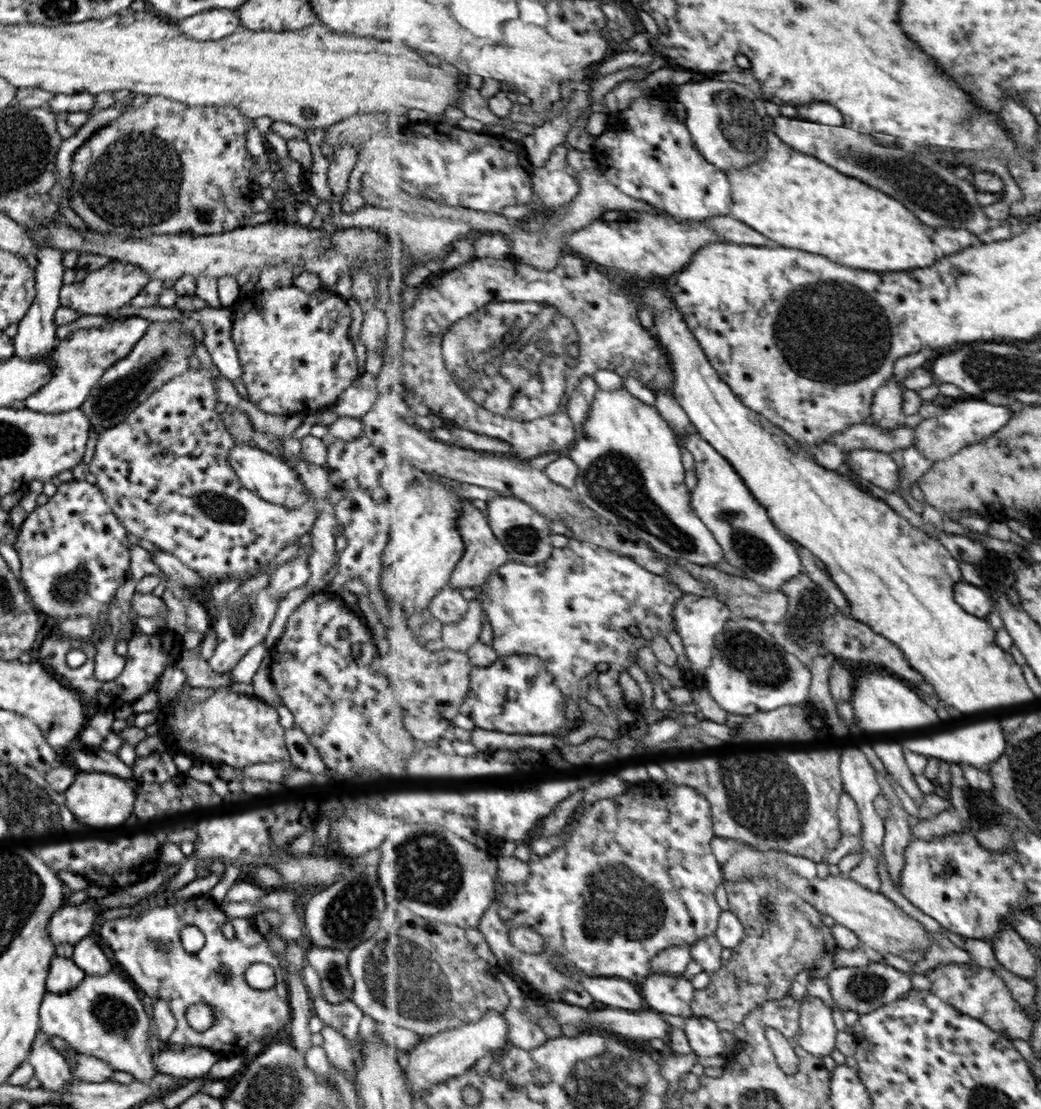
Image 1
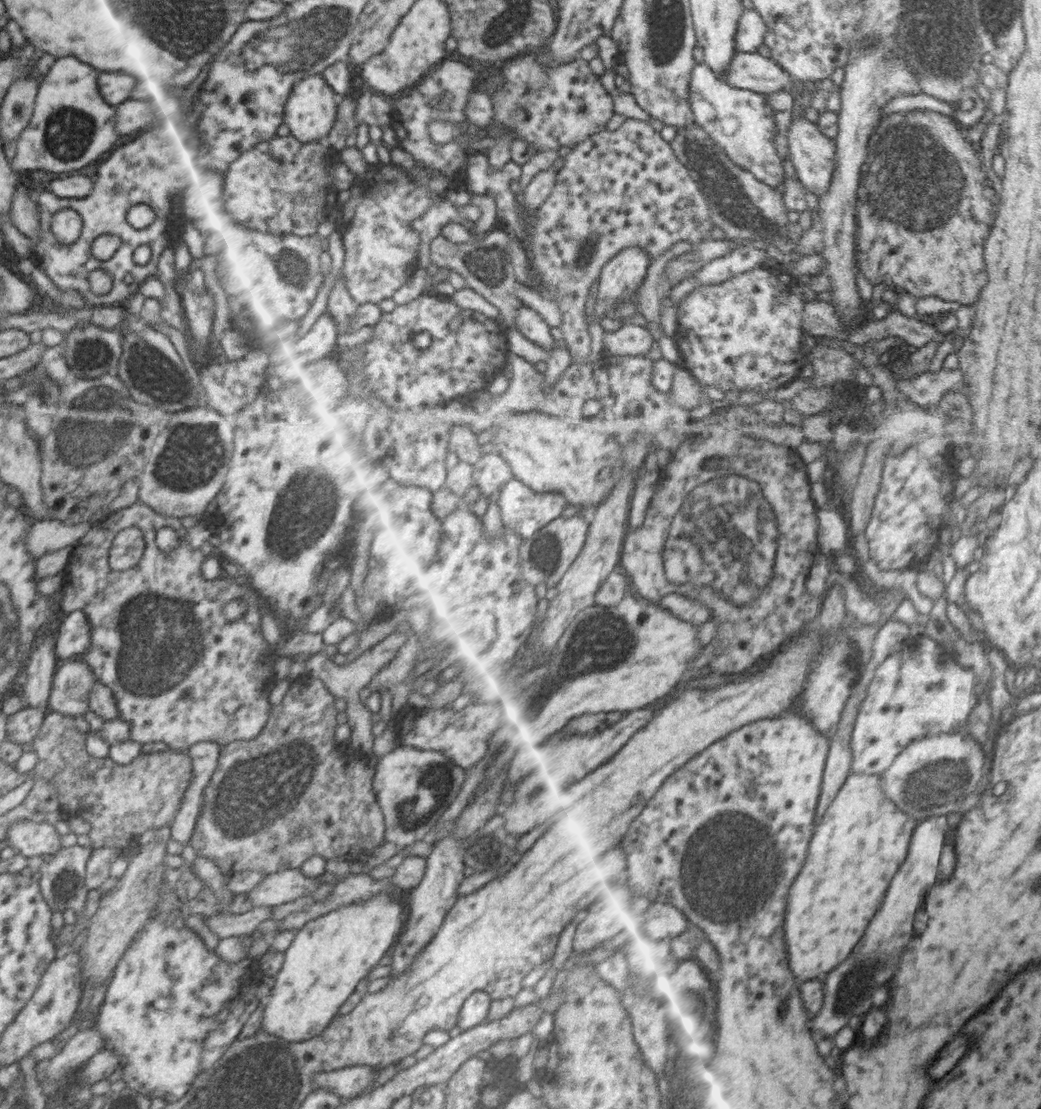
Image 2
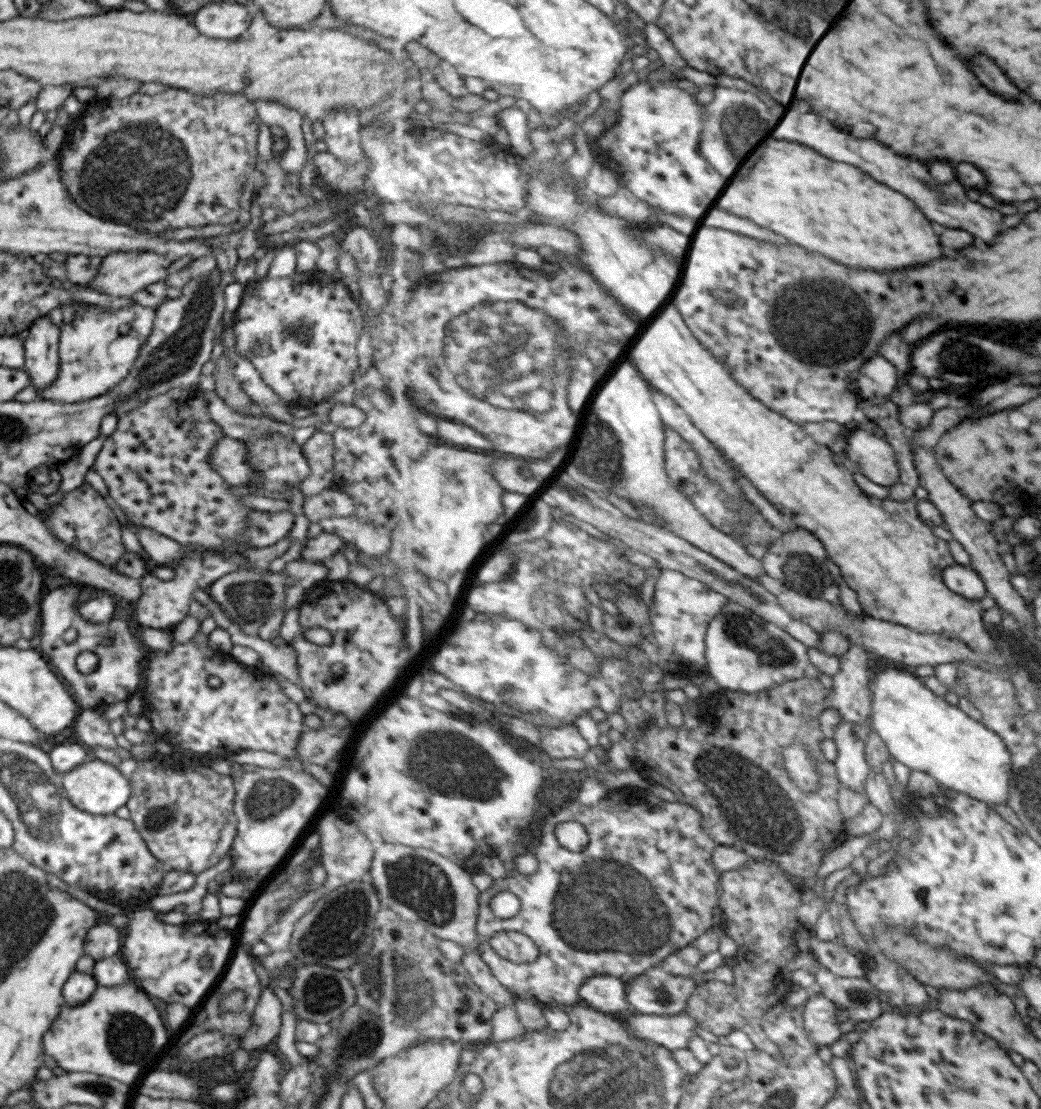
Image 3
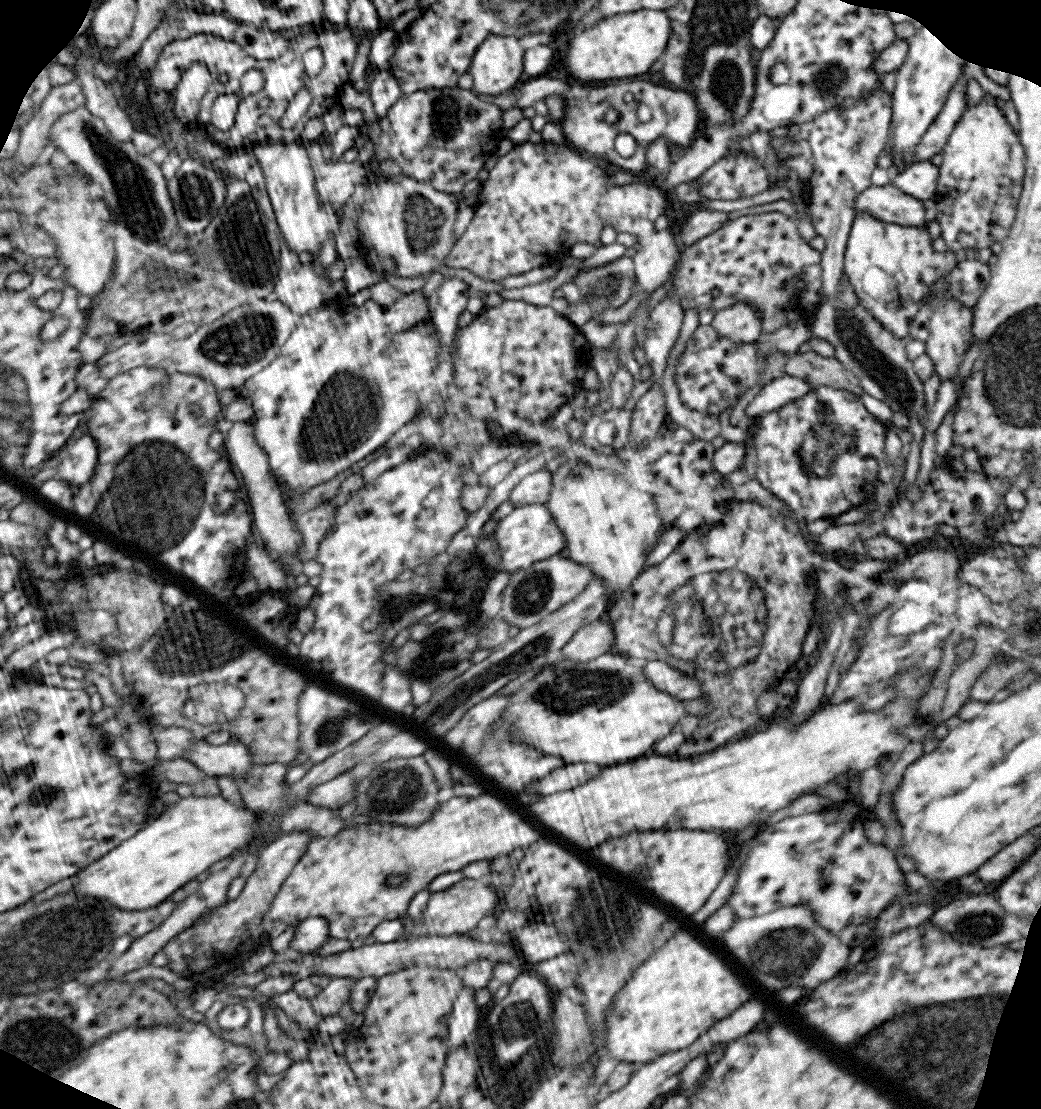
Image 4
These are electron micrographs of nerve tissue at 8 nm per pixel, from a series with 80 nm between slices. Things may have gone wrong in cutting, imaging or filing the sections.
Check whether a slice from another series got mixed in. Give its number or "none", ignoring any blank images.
none

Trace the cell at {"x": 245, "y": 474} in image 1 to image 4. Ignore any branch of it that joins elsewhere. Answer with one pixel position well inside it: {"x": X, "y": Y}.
{"x": 741, "y": 322}

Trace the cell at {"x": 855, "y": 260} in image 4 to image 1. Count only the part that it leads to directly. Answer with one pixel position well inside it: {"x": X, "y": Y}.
{"x": 80, "y": 360}

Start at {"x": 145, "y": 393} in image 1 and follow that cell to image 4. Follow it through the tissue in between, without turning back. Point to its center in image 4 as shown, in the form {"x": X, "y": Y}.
{"x": 868, "y": 349}

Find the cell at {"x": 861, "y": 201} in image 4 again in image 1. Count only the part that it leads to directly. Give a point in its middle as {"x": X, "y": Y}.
{"x": 36, "y": 337}

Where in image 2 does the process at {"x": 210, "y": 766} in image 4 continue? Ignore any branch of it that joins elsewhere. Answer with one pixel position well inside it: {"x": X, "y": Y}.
{"x": 286, "y": 887}

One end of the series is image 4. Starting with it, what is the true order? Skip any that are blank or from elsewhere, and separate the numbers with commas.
4, 3, 2, 1

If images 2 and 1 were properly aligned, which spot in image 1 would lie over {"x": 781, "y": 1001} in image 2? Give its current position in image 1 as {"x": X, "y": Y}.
{"x": 963, "y": 275}

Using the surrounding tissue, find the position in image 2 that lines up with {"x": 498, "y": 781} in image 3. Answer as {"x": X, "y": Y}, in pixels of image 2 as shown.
{"x": 290, "y": 542}

